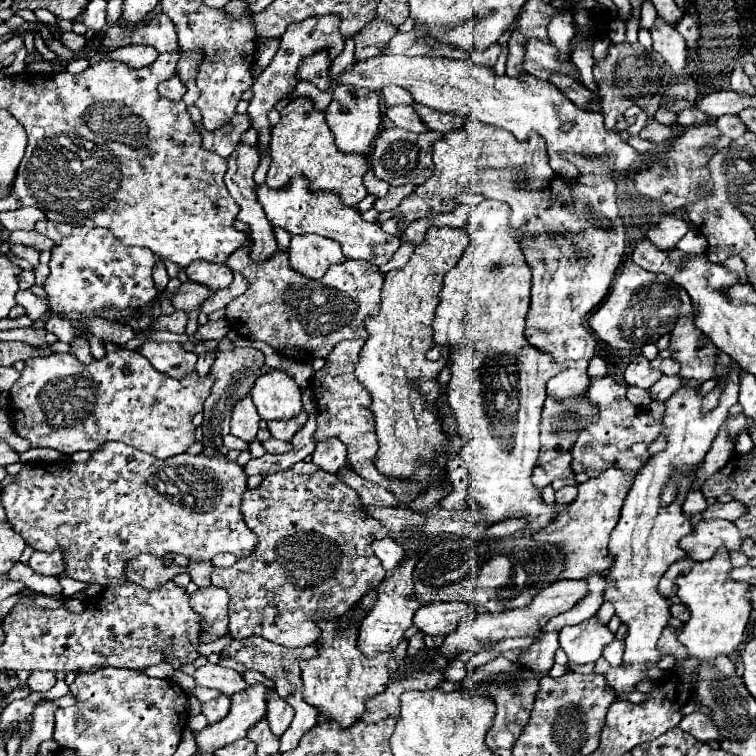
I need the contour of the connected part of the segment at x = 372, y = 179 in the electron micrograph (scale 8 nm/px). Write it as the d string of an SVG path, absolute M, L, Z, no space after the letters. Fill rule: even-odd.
M371 169L364 174L364 186L368 188L368 194L374 194L374 196L384 196L388 192L388 188L390 188L390 184L376 178Z

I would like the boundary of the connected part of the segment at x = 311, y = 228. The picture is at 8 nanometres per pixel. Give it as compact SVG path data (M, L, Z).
M302 176L292 178L288 186L284 186L282 190L274 190L266 184L262 186L256 184L254 192L272 226L280 226L290 234L318 234L318 236L336 240L342 246L342 252L346 258L370 260L372 264L382 266L400 248L400 238L386 234L374 222L362 220L360 212L356 208L342 206L336 194L330 194L326 190L310 190L310 182L306 182Z

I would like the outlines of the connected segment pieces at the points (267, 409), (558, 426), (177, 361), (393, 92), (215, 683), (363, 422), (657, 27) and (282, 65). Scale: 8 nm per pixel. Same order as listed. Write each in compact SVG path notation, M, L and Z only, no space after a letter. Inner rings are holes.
M280 370L260 376L250 396L262 420L286 420L294 418L302 410L300 388L286 372Z
M588 396L570 398L564 402L554 402L554 398L546 398L540 430L542 434L564 434L564 432L582 432L588 424L598 420L598 406L590 404Z
M148 340L142 346L138 346L138 352L148 358L148 362L174 378L182 378L190 372L194 372L198 356L194 352L186 352L180 344L176 342L154 342Z
M386 86L382 90L382 96L384 96L384 104L386 108L390 106L398 106L398 104L414 104L414 100L410 98L410 94L398 86Z
M206 664L202 668L198 668L194 672L194 680L196 684L200 686L206 686L206 688L214 688L222 694L236 694L236 692L242 692L246 688L246 682L242 678L242 674L234 672L234 670L228 670L228 668L222 668L218 664Z
M344 340L338 346L334 346L334 350L328 354L326 368L316 372L314 382L312 382L312 392L316 396L316 408L318 408L318 416L316 416L318 426L314 432L314 440L322 442L322 440L338 438L346 446L346 452L348 452L346 458L348 458L350 466L362 478L392 492L408 508L408 504L414 502L414 498L418 498L418 494L424 492L426 484L384 476L374 466L378 440L376 440L376 430L374 430L374 418L372 418L372 412L368 410L370 396L354 376L354 368L356 368L356 360L358 360L360 350L362 350L362 340Z
M656 18L656 22L650 28L652 34L652 46L656 52L660 52L666 60L666 64L672 68L676 76L682 76L686 70L686 42L680 36L680 32L674 28L674 24L666 24L662 18Z
M326 14L322 18L306 18L304 22L298 22L298 24L290 24L286 28L286 32L282 34L282 44L276 52L276 56L272 58L272 62L264 68L264 72L260 74L260 78L254 82L252 90L254 90L254 98L250 100L250 106L248 106L248 114L252 118L252 128L258 130L258 136L260 136L260 142L258 142L258 152L262 148L268 148L270 144L270 124L268 124L268 112L274 108L274 104L282 98L286 98L288 92L294 90L294 86L298 84L298 80L294 78L294 72L298 70L298 64L302 62L302 58L306 54L314 54L318 50L328 50L330 56L334 58L336 54L340 54L344 50L344 42L346 38L342 38L338 26L340 26L340 20L338 16L334 14Z

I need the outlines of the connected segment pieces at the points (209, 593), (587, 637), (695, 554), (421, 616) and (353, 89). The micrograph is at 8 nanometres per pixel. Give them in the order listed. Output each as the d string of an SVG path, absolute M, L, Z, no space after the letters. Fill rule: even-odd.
M200 588L190 594L190 606L202 616L202 642L228 636L228 594L222 588Z
M590 618L576 626L564 626L560 630L560 648L568 654L570 662L588 664L602 656L602 650L614 634L598 618Z
M712 518L712 520L700 520L698 526L680 542L684 546L684 552L688 558L694 558L694 562L710 560L718 548L726 546L730 552L740 550L740 532L736 526L728 520Z
M434 602L418 608L418 612L414 614L414 626L418 626L424 634L448 636L456 630L456 624L462 618L474 618L474 614L478 614L476 604Z
M336 86L332 90L332 102L326 108L326 122L336 136L336 146L342 152L358 152L368 154L372 140L380 132L382 124L382 110L380 110L380 96L378 92L358 88L358 86Z

